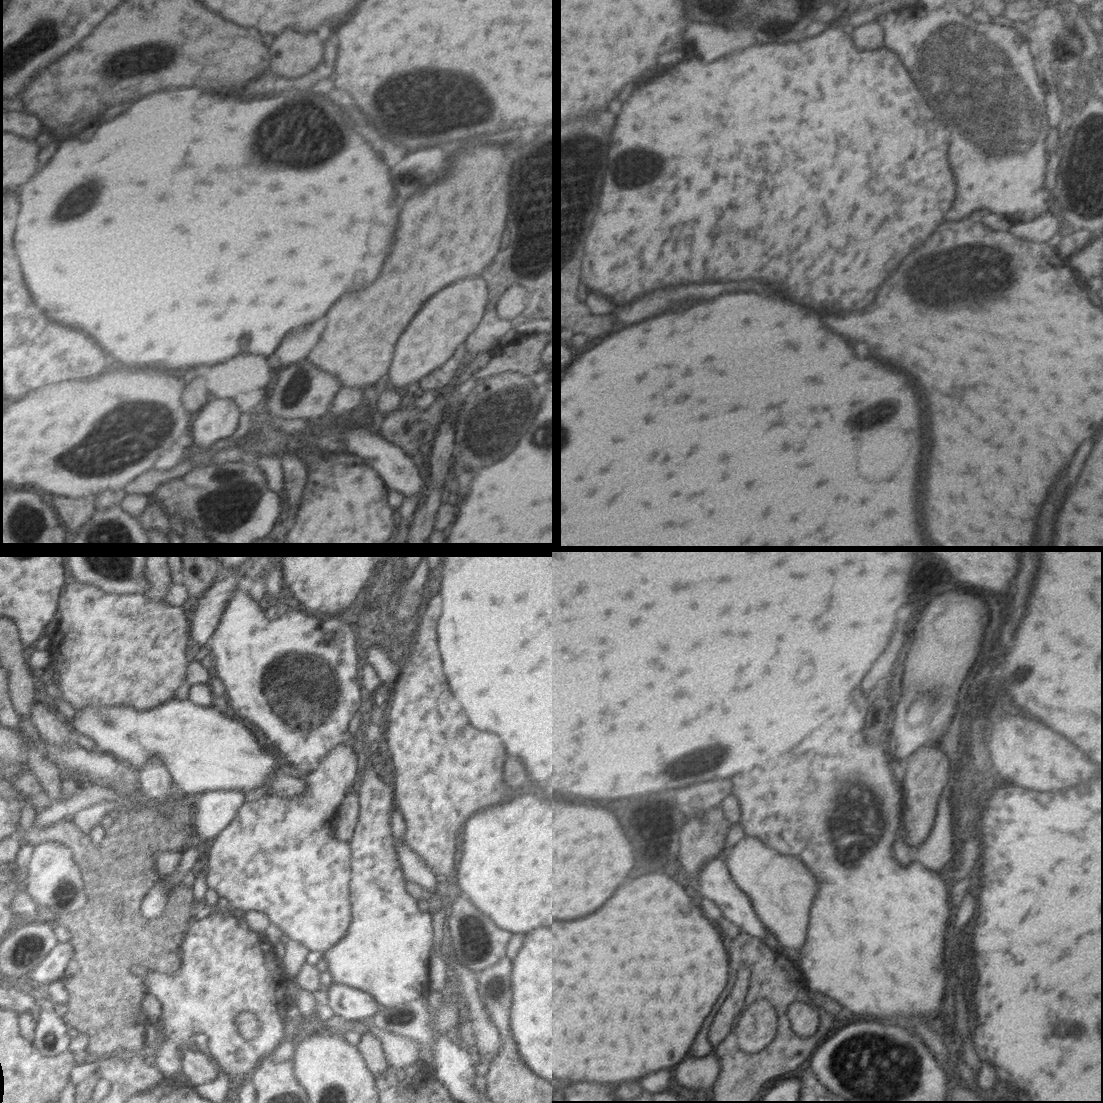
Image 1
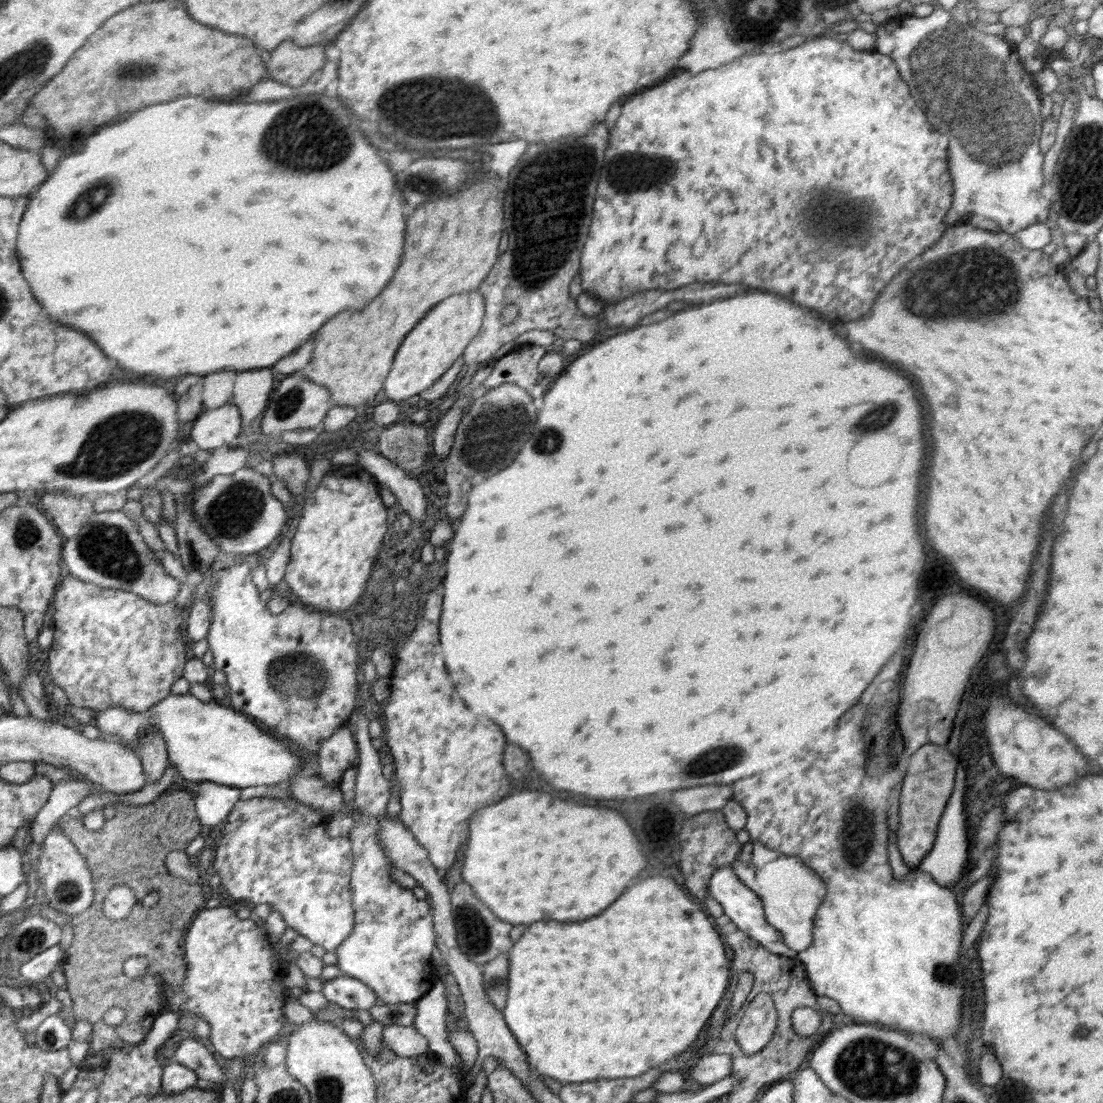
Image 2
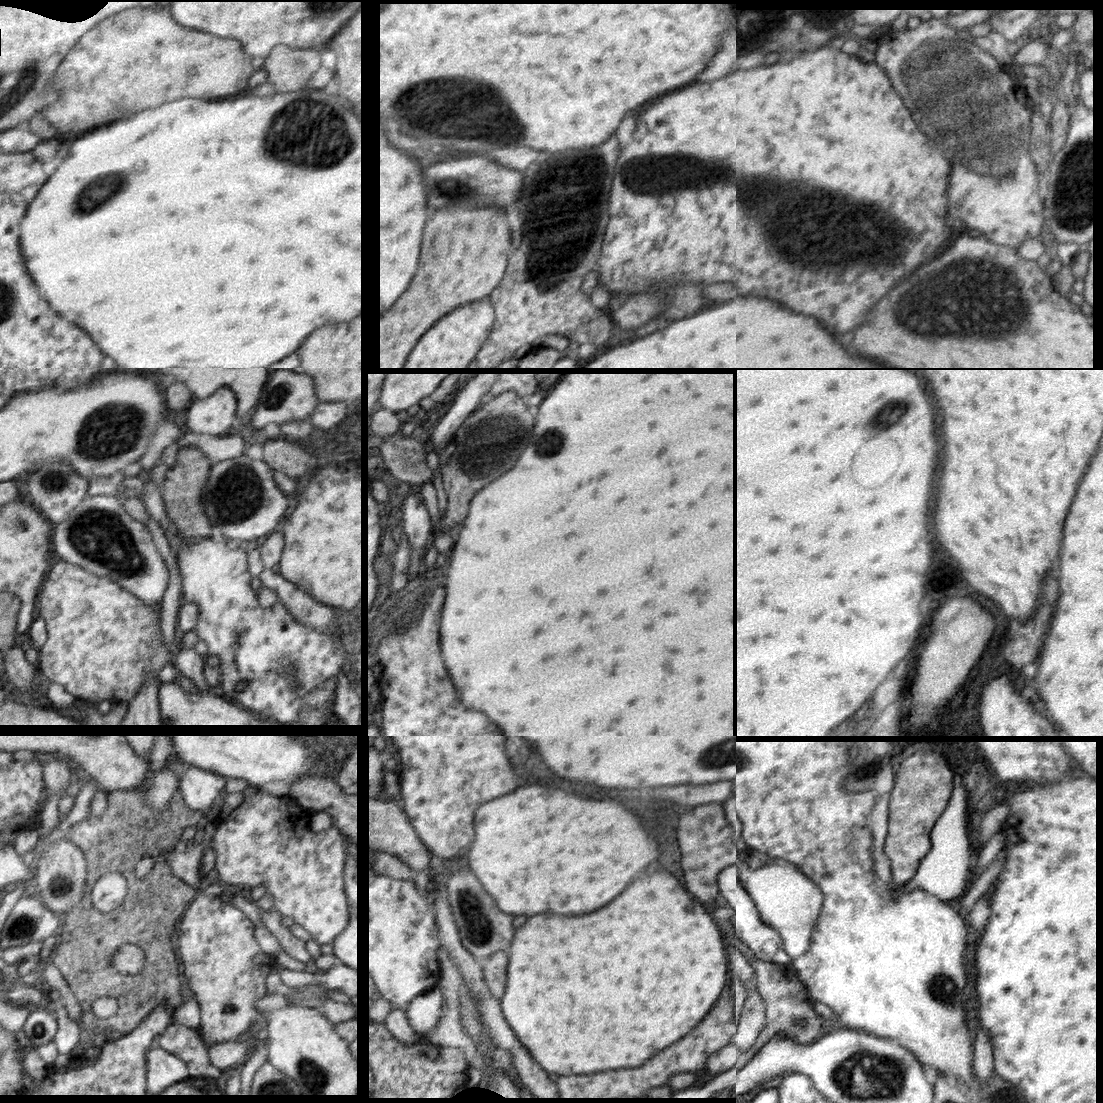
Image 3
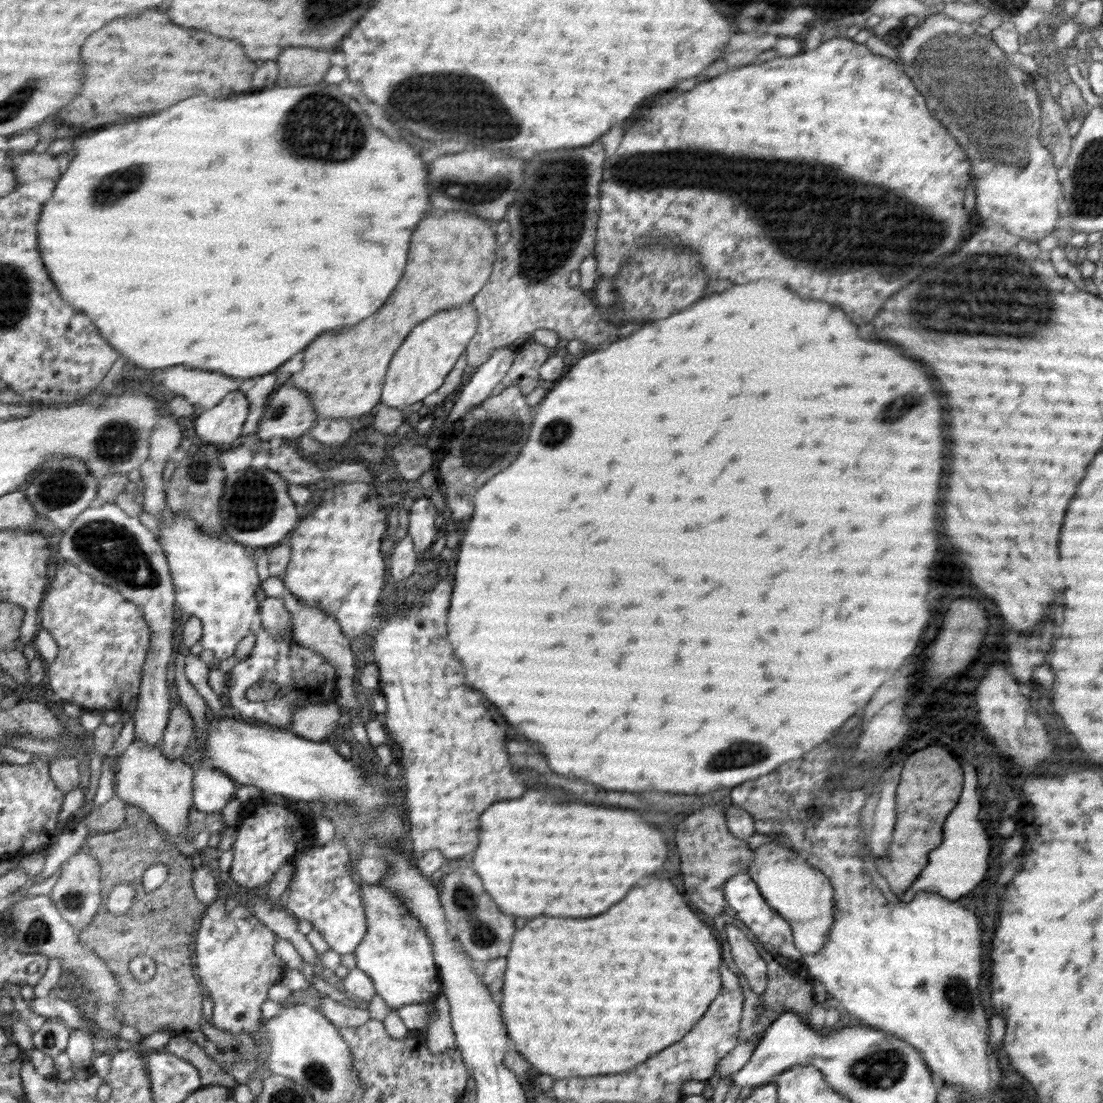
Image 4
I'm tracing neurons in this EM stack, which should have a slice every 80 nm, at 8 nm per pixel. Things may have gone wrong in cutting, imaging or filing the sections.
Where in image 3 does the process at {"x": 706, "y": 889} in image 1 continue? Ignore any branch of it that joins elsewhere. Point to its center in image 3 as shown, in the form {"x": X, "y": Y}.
{"x": 735, "y": 885}

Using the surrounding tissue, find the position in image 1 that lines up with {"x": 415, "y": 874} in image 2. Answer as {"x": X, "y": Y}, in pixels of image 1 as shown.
{"x": 415, "y": 879}

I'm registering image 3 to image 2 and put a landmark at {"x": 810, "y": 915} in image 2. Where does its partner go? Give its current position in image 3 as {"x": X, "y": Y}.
{"x": 803, "y": 921}

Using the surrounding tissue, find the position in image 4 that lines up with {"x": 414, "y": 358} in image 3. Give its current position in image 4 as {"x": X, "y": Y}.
{"x": 402, "y": 355}

